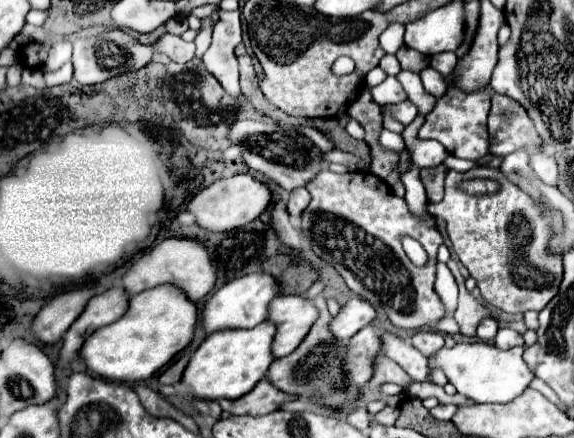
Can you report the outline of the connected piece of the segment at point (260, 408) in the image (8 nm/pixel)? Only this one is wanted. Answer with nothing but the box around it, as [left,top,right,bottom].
[220,378,300,416]

